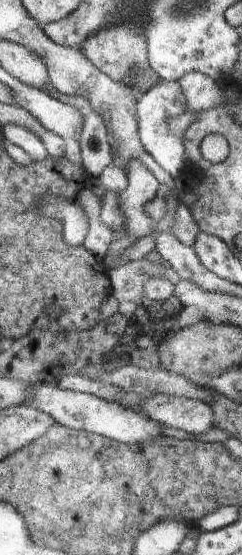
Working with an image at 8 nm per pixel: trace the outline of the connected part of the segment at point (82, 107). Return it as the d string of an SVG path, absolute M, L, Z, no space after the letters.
M53 84L45 86L45 92L51 98L77 108L85 120L82 132L81 159L92 179L99 179L102 172L114 162L112 146L108 139L108 128L104 118L90 106L82 96L65 96Z

